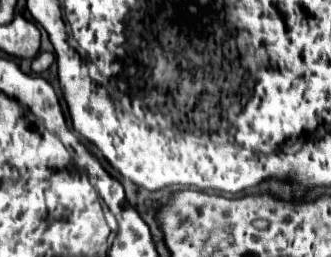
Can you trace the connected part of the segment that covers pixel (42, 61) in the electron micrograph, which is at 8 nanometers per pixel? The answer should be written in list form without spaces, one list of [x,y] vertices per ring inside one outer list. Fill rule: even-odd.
[[[44,51],[44,53],[38,53],[38,55],[32,59],[32,71],[34,71],[34,73],[42,73],[42,71],[46,71],[53,62],[53,53],[46,53],[46,51]]]

